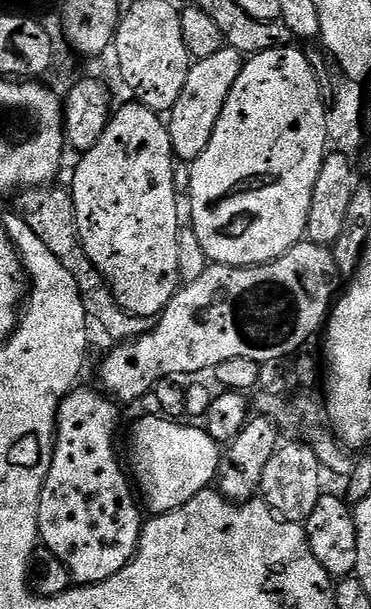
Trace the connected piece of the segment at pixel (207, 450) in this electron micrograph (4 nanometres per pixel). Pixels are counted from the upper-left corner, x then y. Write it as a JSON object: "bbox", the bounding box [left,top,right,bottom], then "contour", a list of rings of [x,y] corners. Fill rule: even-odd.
{"bbox":[132,417,221,515],"contour":[[[144,417],[132,429],[134,481],[147,512],[152,515],[174,511],[209,488],[217,480],[221,458],[221,442],[213,439],[204,427],[195,429],[164,417]]]}

